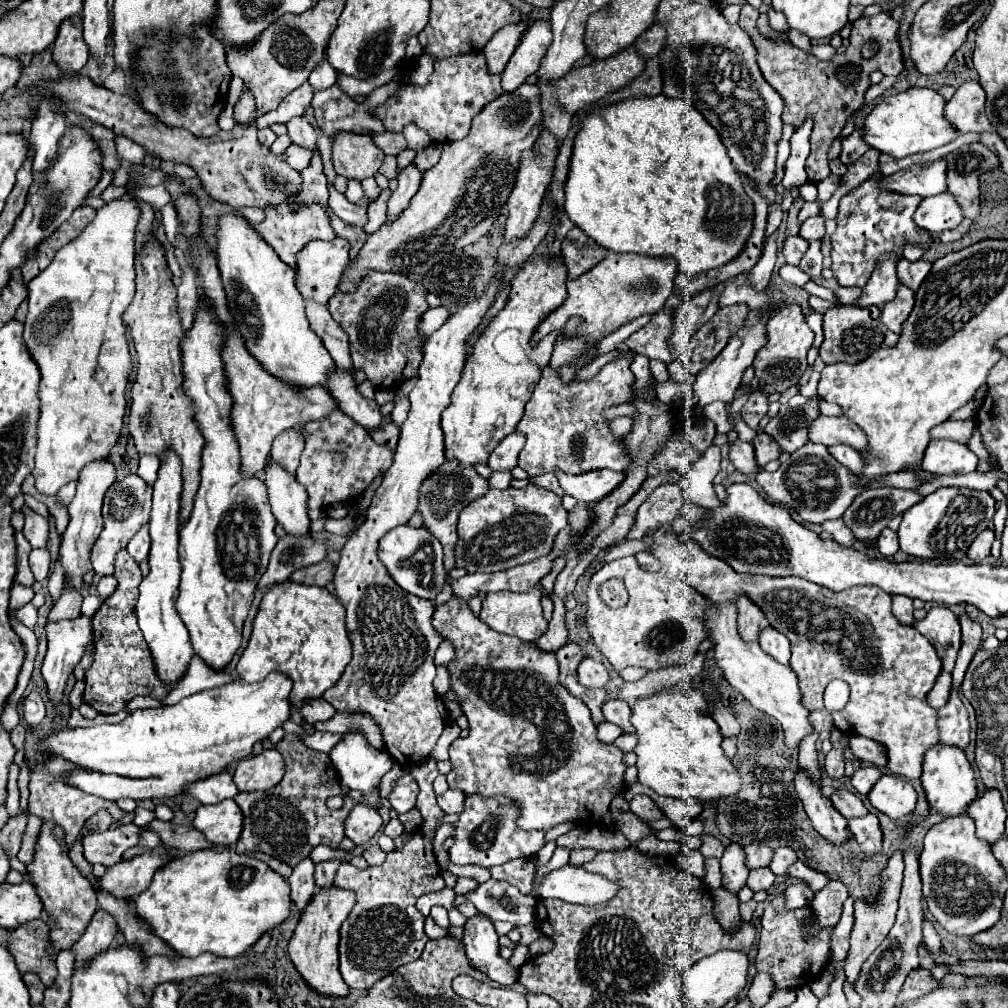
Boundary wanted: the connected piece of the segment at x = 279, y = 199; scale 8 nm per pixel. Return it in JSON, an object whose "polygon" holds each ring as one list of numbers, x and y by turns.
{"polygon":[[64,76,50,84,40,84,44,88,42,98,56,96,64,106,88,116,92,122,110,128,118,136,128,136,140,144,148,156,158,156,160,160,172,160,188,164,196,170,202,180,204,190,218,202,232,208,268,208,272,204,282,204,290,194,300,192,302,176,298,170,290,168,282,154,270,154,270,148,260,144,256,138,256,118,248,124,236,124,230,132,216,132,210,138,196,138,180,128,166,128,158,124,152,114,144,112,136,98,120,96,104,86,96,86,88,76]]}

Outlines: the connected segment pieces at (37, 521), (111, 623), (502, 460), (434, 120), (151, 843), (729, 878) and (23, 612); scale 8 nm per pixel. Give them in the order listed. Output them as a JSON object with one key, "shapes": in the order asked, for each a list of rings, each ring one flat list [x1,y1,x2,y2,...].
{"shapes":[[[26,504,22,506,22,514,24,514,24,530,22,532,24,532,26,540,32,544,32,548,46,548,46,542,48,542,46,518,32,512]],[[122,548,116,554,114,578,118,580,114,594,104,600,104,604,92,618,94,662,84,678,86,682,84,702,90,704,100,714,120,712,134,696,152,696,156,700,162,700,172,690,172,686,160,684,154,672,154,662,152,662,148,644,138,628,136,596,138,596,138,584,142,582,142,572,138,562,134,562,128,556,126,548]],[[518,432,508,434,492,452,492,456,488,458,488,468,492,472,504,472,504,470,512,470,518,462,518,454,524,448,524,436]],[[482,54,450,56,436,60,434,72,430,74,426,86,406,84,400,88,400,92,396,92,396,96,390,96,378,108,372,108,372,116,378,116,382,120,386,132,402,132,404,126,416,124,428,132,434,144,440,144,464,138,470,130,472,118,500,94,500,76,488,72]],[[146,830,146,832,140,836,140,842,138,842,134,848,130,848,130,850,124,854,124,858,132,858,132,856,136,856,136,854,144,854,144,852,148,852,148,850,152,850,154,846,160,846,160,844,162,844,160,836,158,836,156,832]],[[730,844,724,850,720,864,722,864,722,888,726,888,732,894,738,894,746,886,748,878,748,868,744,864,744,850,740,848,740,844]],[[28,602,28,604,24,604,22,608,18,608,16,612,16,620,20,622,20,624,24,624,24,626,28,626,28,628,34,628,36,626,36,608]]]}

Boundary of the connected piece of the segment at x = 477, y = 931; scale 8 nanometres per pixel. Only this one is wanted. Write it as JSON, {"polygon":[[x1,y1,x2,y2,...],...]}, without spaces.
{"polygon":[[476,914,474,918,468,918,464,926,462,944,464,944,464,954,468,956,472,968,484,972,490,980,502,986,512,986,514,982,518,982,520,970,510,966,500,956,498,934,488,916]]}

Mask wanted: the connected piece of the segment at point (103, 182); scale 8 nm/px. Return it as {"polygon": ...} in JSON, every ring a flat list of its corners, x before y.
{"polygon":[[104,170,104,172,102,172,100,182,94,186,94,190,90,192,90,196,100,196,100,194,108,188,108,184,112,182,112,176,114,176,114,172,112,172,112,170]]}

